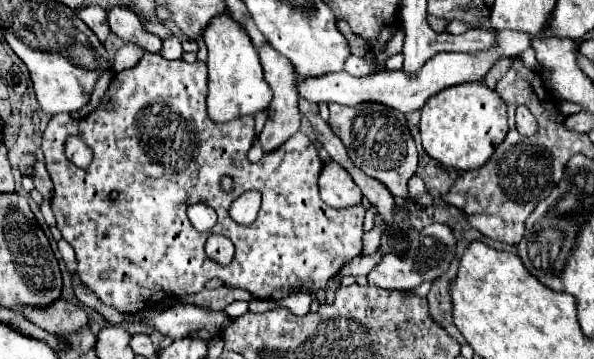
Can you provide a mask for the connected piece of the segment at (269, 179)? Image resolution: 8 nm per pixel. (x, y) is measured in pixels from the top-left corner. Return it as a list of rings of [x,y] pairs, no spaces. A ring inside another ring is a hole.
[[[144,54],[140,58],[140,62],[128,70],[122,70],[122,72],[116,72],[104,98],[102,98],[102,104],[98,106],[96,112],[92,112],[88,118],[82,118],[82,120],[74,120],[70,114],[56,114],[52,116],[52,120],[48,122],[46,130],[44,130],[44,136],[42,136],[42,150],[44,150],[44,162],[46,162],[46,170],[50,172],[50,178],[54,182],[54,194],[52,194],[52,210],[54,210],[54,218],[56,218],[56,226],[58,230],[62,232],[64,240],[74,248],[76,252],[76,260],[78,260],[78,274],[80,274],[80,280],[108,306],[114,306],[116,310],[120,312],[126,312],[126,314],[136,314],[136,312],[144,312],[152,306],[156,306],[158,302],[170,298],[170,296],[184,296],[184,294],[196,294],[204,288],[204,284],[212,278],[220,278],[224,282],[224,286],[228,288],[244,288],[248,290],[254,298],[260,298],[260,300],[282,300],[286,296],[290,296],[292,292],[318,292],[326,286],[326,282],[330,278],[334,278],[342,266],[346,262],[350,262],[352,258],[356,258],[360,252],[362,252],[362,222],[364,222],[364,206],[352,206],[352,208],[330,208],[322,202],[320,194],[318,194],[318,174],[322,172],[322,166],[324,162],[320,160],[318,156],[318,150],[316,146],[308,140],[308,136],[304,136],[302,132],[294,134],[282,148],[278,148],[276,152],[272,154],[266,154],[262,156],[260,162],[252,164],[248,162],[246,154],[252,146],[252,138],[254,138],[254,118],[248,116],[248,118],[236,118],[232,122],[226,122],[226,124],[216,124],[210,120],[210,116],[206,114],[206,82],[208,82],[208,70],[206,70],[206,64],[202,62],[194,62],[194,64],[188,64],[184,60],[166,60],[162,58],[160,54]],[[74,134],[78,138],[82,138],[94,152],[94,160],[88,168],[78,168],[74,166],[66,154],[64,154],[64,144],[66,144],[66,138]],[[228,176],[228,178],[236,178],[236,184],[232,186],[230,192],[222,192],[222,178]],[[248,190],[260,190],[262,192],[262,208],[258,212],[258,218],[248,224],[248,226],[242,226],[242,224],[236,224],[230,214],[228,214],[228,208],[232,204],[232,200],[236,200],[242,192],[248,192]],[[112,192],[118,192],[116,198],[112,198],[110,194]],[[190,204],[208,204],[216,210],[218,214],[218,222],[216,226],[210,230],[210,232],[198,232],[188,216],[186,216],[186,210]],[[210,234],[222,234],[222,236],[228,236],[234,246],[236,246],[236,256],[234,260],[228,264],[228,266],[220,266],[216,262],[212,262],[210,258],[206,258],[204,254],[204,244],[206,244],[206,238]]]

